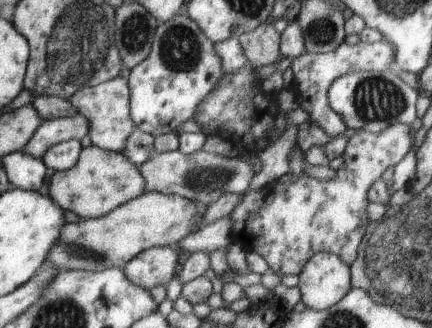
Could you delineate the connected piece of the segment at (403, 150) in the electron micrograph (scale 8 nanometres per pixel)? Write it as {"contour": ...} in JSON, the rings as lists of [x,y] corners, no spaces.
{"contour":[[[393,125],[383,132],[356,131],[349,138],[343,156],[343,166],[331,181],[317,180],[303,174],[296,182],[268,184],[257,190],[249,190],[229,216],[231,234],[235,242],[244,245],[246,251],[259,253],[270,266],[271,273],[281,277],[300,275],[313,255],[328,252],[338,256],[344,264],[351,266],[358,257],[367,227],[370,225],[367,207],[368,192],[388,168],[394,168],[411,150],[408,125]]]}

